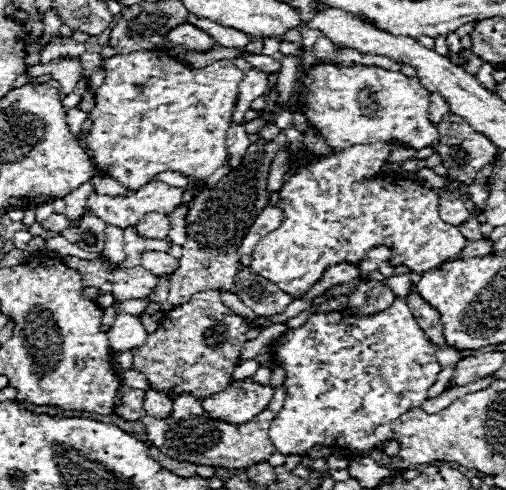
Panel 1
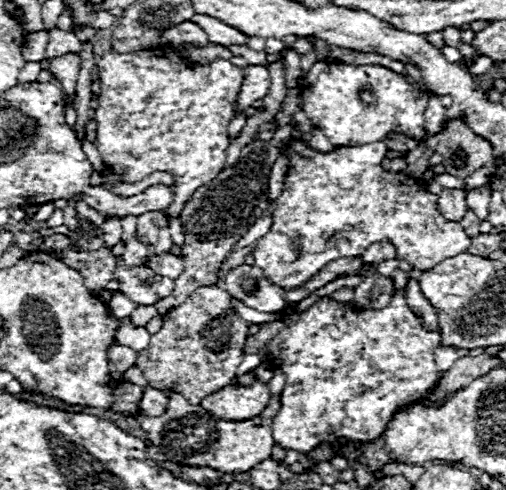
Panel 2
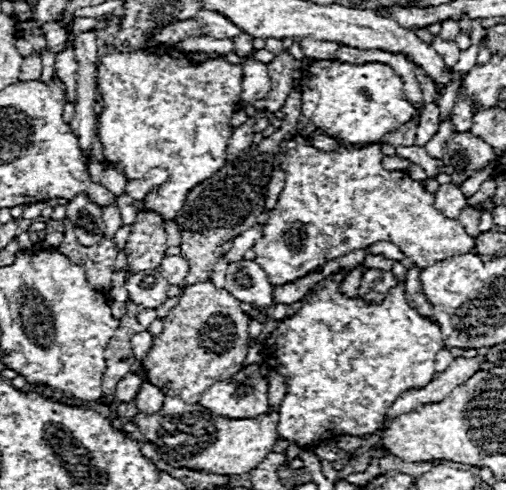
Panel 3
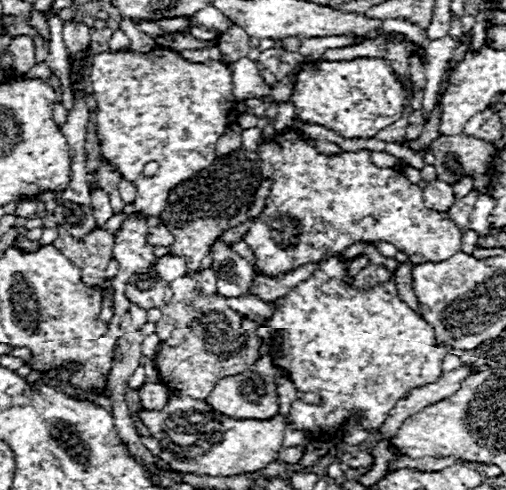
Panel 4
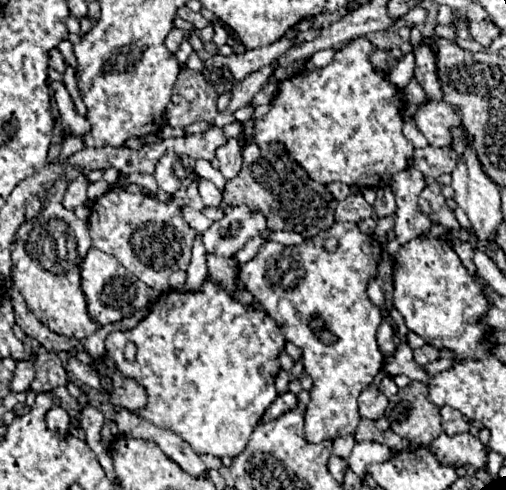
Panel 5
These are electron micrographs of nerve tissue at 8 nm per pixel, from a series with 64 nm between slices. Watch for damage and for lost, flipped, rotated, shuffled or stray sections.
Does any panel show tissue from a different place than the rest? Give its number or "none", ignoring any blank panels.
none

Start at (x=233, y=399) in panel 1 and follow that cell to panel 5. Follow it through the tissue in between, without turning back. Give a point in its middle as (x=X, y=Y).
(x=112, y=294)

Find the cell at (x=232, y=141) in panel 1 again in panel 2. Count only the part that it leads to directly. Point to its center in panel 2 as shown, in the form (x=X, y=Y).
(x=239, y=120)

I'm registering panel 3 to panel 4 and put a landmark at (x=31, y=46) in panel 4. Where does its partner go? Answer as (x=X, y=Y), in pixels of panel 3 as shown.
(x=39, y=47)

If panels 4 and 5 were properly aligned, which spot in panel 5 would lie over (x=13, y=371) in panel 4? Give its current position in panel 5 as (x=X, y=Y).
(x=45, y=61)

